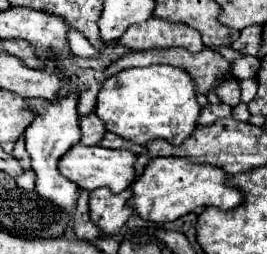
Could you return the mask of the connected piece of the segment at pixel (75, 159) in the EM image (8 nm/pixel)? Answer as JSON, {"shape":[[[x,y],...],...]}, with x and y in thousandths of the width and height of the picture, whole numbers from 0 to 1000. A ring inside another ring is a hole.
{"shape":[[[285,567],[270,575],[270,591],[255,591],[255,606],[240,606],[240,622],[225,622],[225,677],[255,709],[285,717],[300,740],[322,740],[322,748],[397,732],[419,756],[457,756],[457,748],[479,748],[509,701],[502,646],[509,646],[509,606],[494,606],[487,591],[419,591],[390,575]]]}

